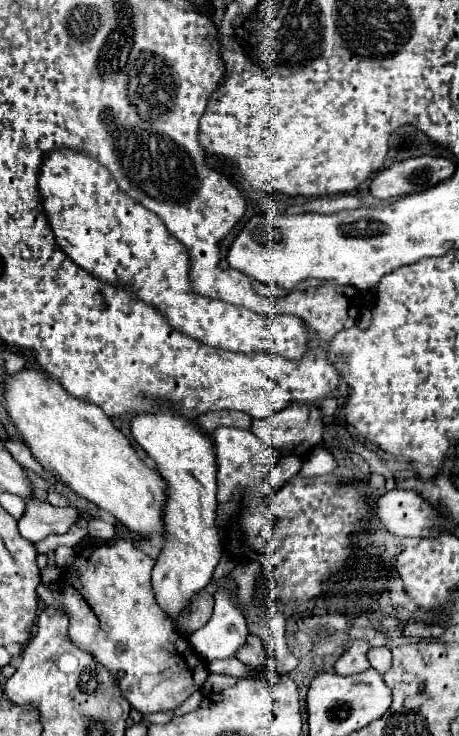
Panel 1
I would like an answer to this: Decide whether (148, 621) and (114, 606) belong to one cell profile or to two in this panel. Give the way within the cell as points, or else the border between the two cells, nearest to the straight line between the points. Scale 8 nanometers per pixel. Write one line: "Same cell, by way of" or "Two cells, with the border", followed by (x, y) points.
Same cell, by way of (130, 614)

